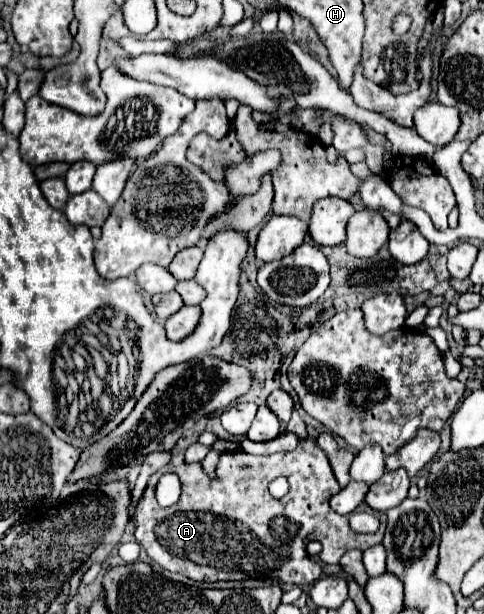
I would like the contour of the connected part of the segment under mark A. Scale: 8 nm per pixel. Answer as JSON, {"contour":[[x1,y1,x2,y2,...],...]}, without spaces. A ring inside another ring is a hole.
{"contour":[[300,439,294,451,262,457,244,451,222,453,214,477,208,477,200,463,170,463,150,477,136,505,134,537,152,561,192,581,276,579,308,585,308,541,322,543,322,563,338,563,348,549,368,549,354,545,380,543,386,533,384,517,376,533,354,533,348,525,348,515,338,515,328,505,330,497,338,491,340,485,328,457,314,439],[164,473,176,473,182,483,180,501,166,509,160,507,154,497,154,479,160,479],[280,475,290,481,290,493,284,499,272,499,268,483]]}

